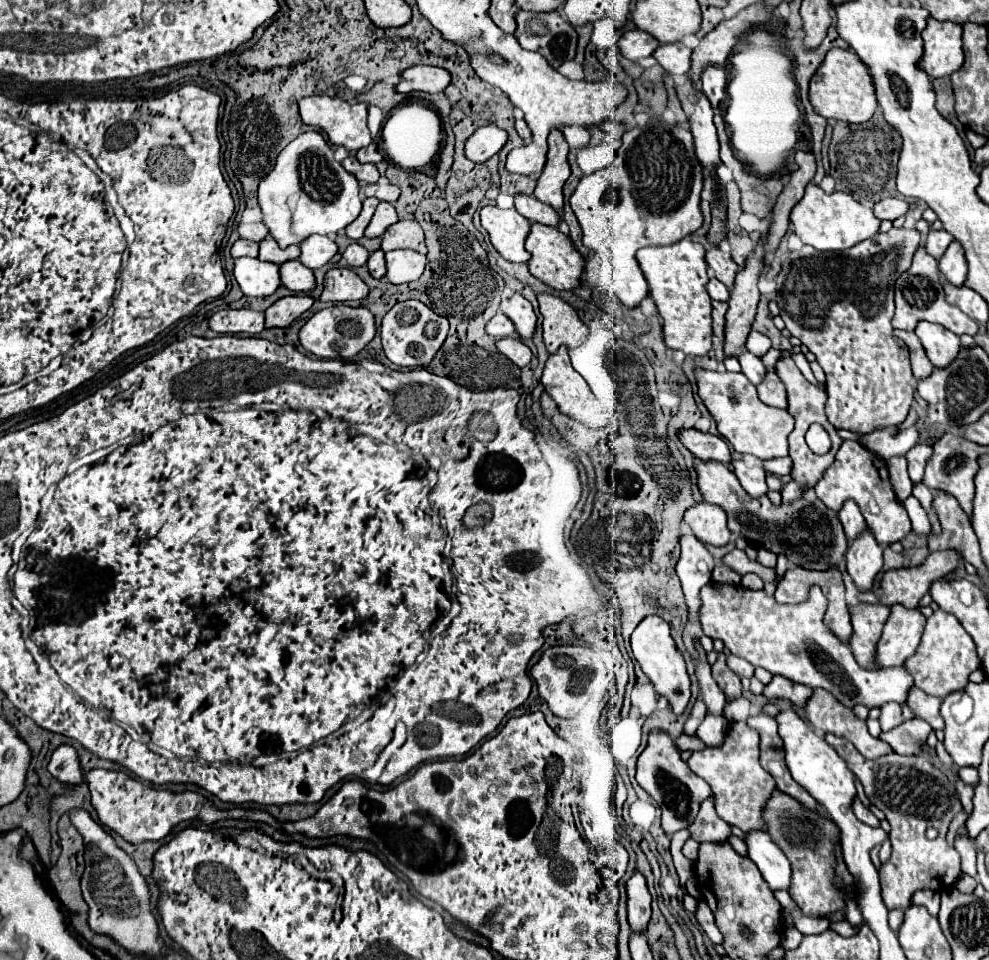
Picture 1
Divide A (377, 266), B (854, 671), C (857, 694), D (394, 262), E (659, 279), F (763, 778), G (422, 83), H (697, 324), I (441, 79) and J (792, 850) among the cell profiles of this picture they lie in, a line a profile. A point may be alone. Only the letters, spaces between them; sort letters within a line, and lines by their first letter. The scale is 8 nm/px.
A
B C
D
E H
F
G I
J

